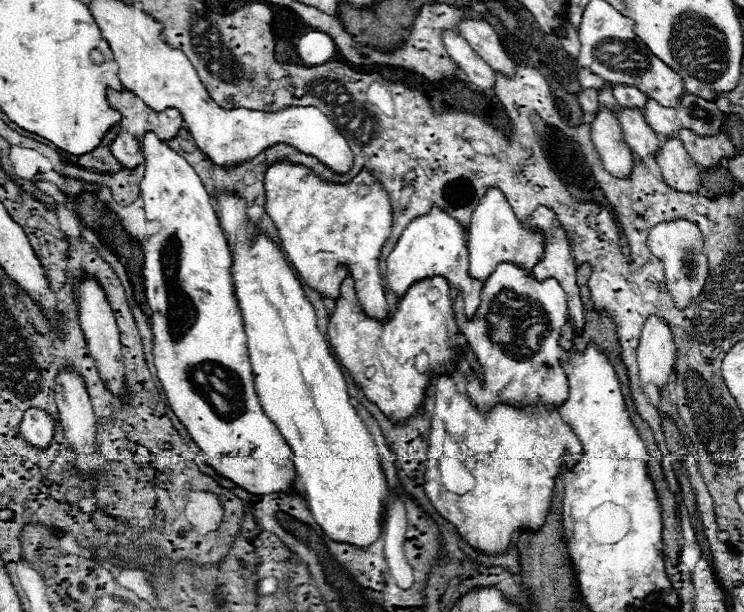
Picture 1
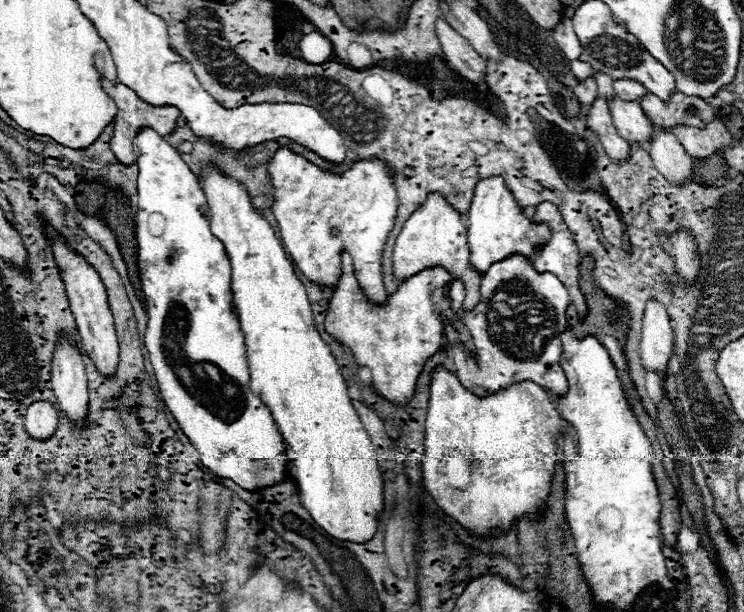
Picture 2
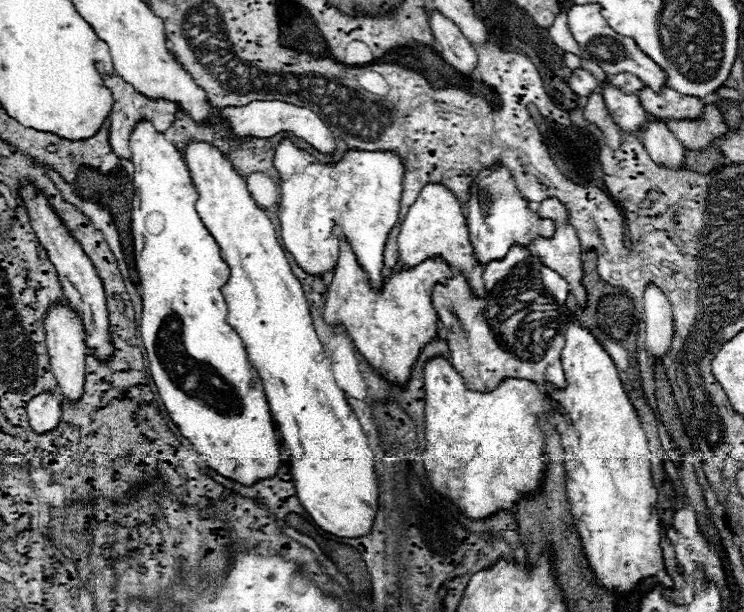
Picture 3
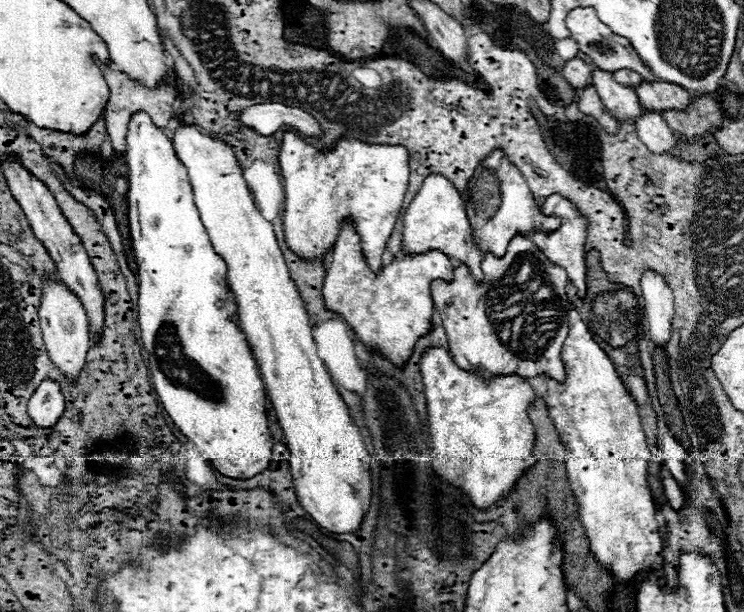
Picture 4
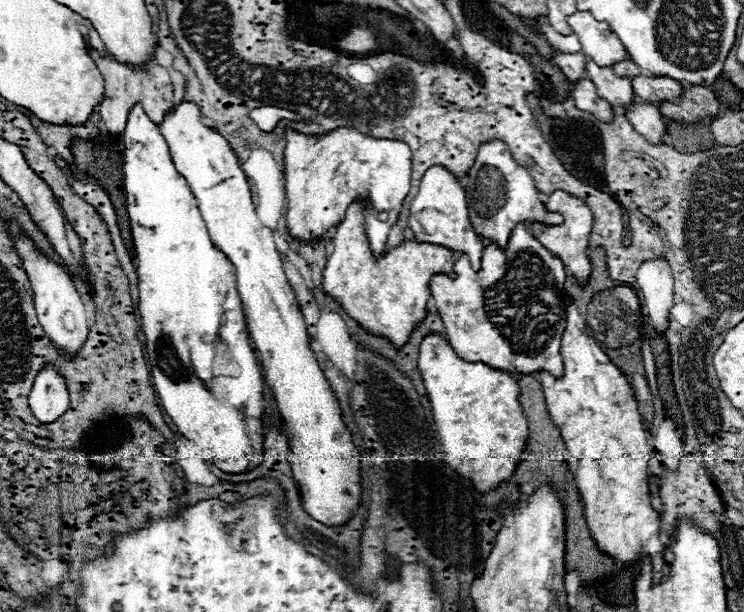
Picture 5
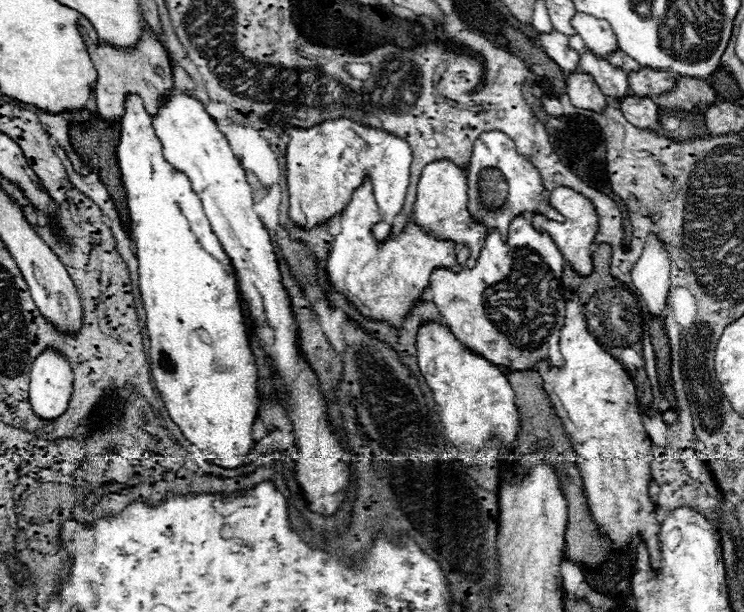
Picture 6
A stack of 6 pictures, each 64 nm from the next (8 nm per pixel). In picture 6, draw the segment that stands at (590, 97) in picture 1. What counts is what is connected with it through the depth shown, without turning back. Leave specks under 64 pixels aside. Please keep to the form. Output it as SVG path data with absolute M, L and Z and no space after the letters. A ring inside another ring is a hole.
M552 30L550 34L538 34L540 46L544 52L564 70L564 72L574 72L578 68L578 52L568 46L568 36Z

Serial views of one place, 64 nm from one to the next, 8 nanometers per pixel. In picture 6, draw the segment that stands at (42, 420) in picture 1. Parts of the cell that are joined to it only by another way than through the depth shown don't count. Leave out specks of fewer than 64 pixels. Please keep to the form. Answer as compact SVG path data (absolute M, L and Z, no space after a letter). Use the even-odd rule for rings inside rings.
M48 346L30 370L30 404L40 418L58 418L66 412L74 390L70 360Z

